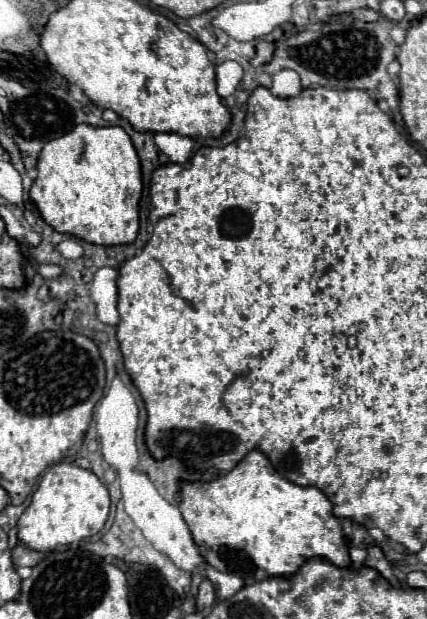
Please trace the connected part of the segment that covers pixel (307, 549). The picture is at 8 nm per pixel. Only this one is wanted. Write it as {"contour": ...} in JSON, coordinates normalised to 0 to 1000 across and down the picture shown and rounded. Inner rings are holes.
{"contour":[[[588,727],[536,766],[499,779],[424,782],[419,824],[457,876],[466,879],[475,901],[513,924],[555,927],[583,937],[621,937],[635,931],[681,934],[724,901],[766,901],[766,908],[794,918],[822,918],[799,840],[780,834],[780,814],[770,811],[770,805],[747,788],[710,788],[653,769],[625,737],[616,737],[616,730],[607,727]]]}

